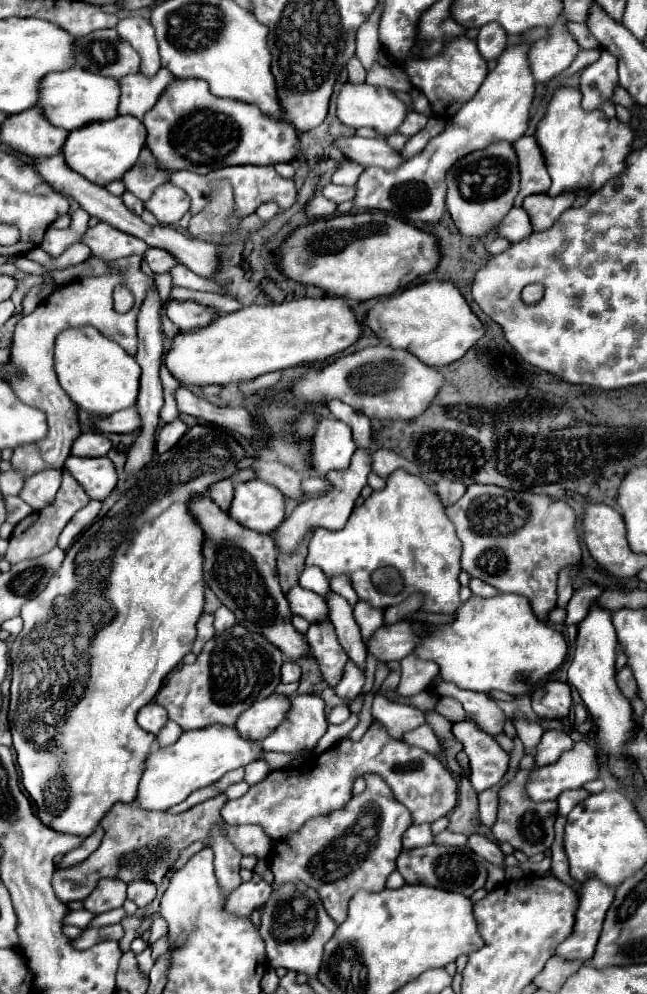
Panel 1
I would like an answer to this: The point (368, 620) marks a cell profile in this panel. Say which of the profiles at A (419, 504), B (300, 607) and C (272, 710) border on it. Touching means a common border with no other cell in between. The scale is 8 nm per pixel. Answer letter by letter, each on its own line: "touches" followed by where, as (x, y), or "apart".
A: touches (370, 604)
B: apart
C: apart

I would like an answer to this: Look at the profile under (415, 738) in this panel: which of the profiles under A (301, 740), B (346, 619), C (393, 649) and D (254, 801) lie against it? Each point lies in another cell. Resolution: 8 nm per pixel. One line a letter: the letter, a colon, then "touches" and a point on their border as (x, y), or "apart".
A: apart
B: apart
C: apart
D: touches (418, 746)

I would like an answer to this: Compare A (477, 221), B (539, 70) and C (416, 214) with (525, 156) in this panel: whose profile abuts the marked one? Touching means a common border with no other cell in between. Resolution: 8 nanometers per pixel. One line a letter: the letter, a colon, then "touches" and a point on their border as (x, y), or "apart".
A: touches (518, 173)
B: apart
C: touches (518, 138)

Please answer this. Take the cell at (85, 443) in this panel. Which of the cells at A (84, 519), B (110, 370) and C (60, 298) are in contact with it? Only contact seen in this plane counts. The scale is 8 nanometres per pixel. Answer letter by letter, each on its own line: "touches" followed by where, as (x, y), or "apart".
A: apart
B: apart
C: touches (75, 441)

